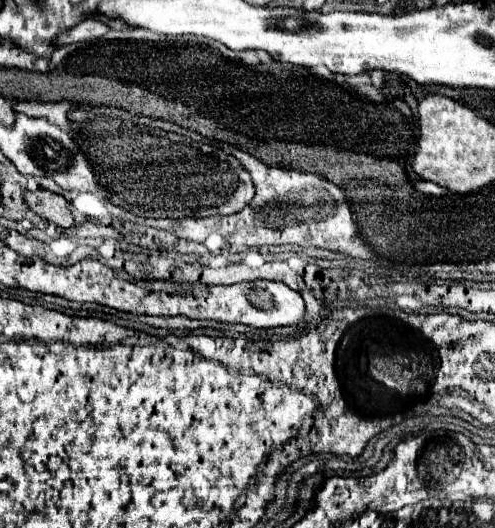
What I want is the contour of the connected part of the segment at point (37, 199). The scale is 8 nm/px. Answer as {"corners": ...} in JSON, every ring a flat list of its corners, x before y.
{"corners":[[39,189,39,191,27,191,25,193,25,203,29,205,29,209,33,209,37,215,41,215,43,219,55,223,57,227,69,229,73,225,73,215,67,207,65,197]]}

